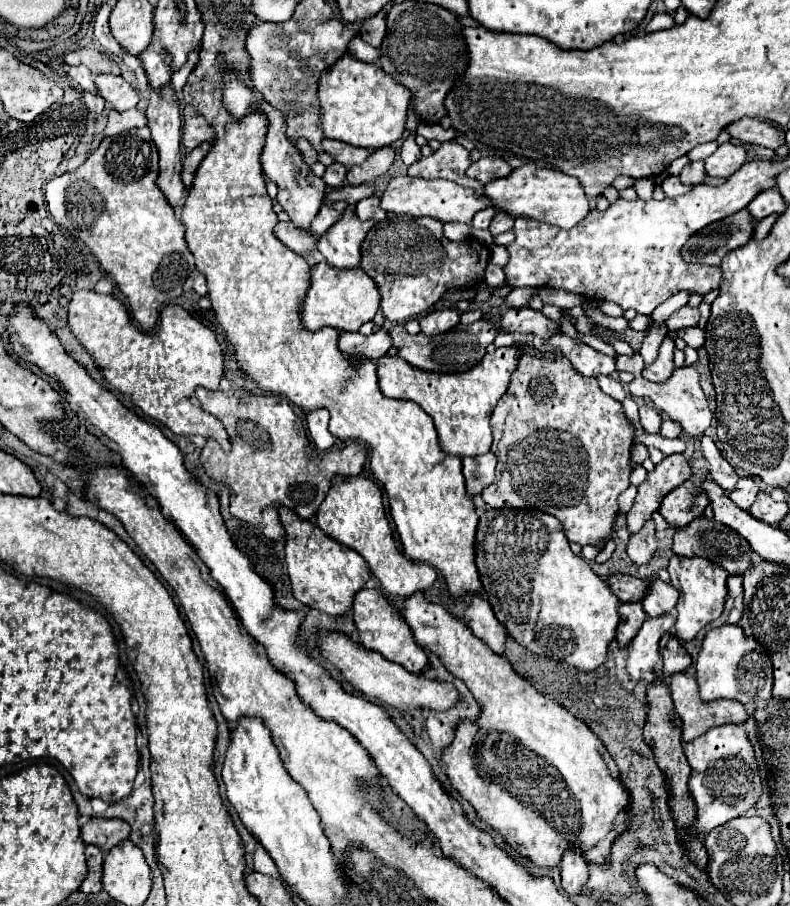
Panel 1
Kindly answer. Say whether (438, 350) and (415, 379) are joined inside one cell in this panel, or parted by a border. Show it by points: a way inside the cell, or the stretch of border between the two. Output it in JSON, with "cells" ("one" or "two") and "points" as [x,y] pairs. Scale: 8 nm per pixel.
{"cells":"two","points":[[398,355],[398,357],[405,359],[410,365],[418,369],[452,374],[468,371],[468,369],[475,367],[487,353]]}

